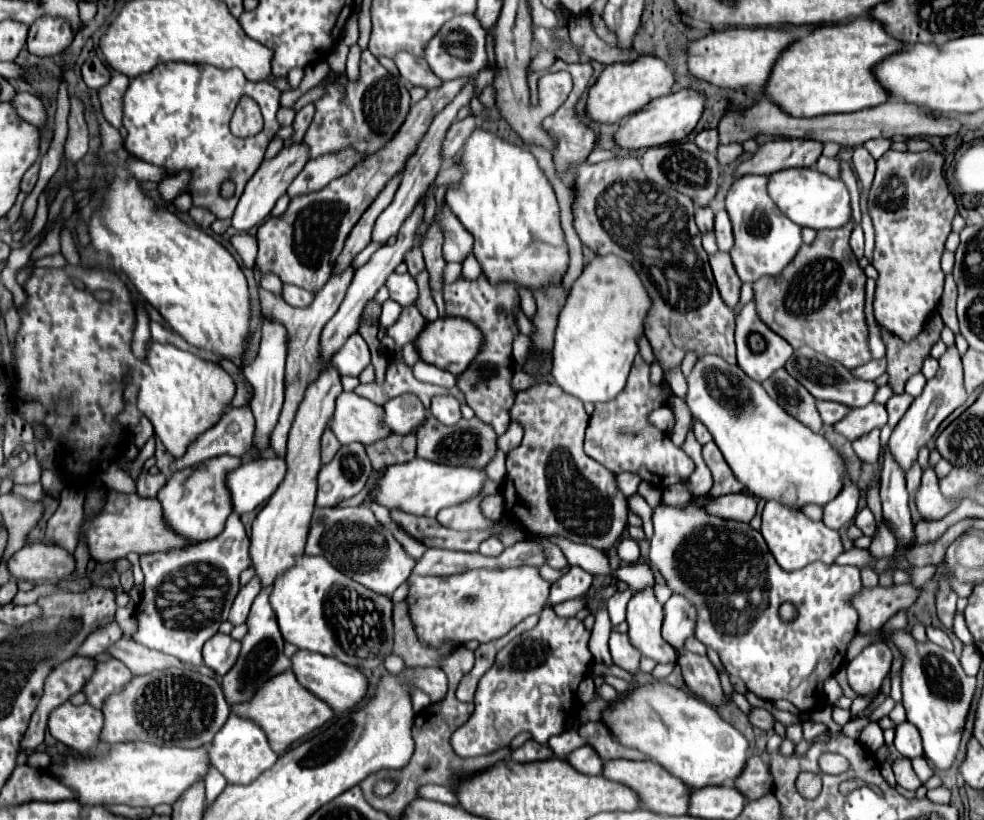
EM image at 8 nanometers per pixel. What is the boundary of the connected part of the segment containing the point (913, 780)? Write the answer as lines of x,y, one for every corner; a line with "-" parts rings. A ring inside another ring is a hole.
898,758
892,762
892,770
896,776
896,782
906,788
906,790
918,790
918,786
922,784
920,778
916,776
916,772
912,770
912,762
908,758

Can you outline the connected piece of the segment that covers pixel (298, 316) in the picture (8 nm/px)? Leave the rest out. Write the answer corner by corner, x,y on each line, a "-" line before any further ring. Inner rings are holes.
348,268
344,274
340,276
332,276
328,280
328,284
318,292
316,300
312,302
312,306
308,308
292,308
290,304
286,304
280,296
274,296
270,294
268,290
262,290
260,288
260,302
262,302
262,312
268,320
278,320
282,322
286,328
288,328
288,360
286,360
286,396
284,396
284,406
282,406
282,414
280,414
280,420
276,424
276,428
272,430
272,436
270,436
270,444
272,444
272,450
284,458
286,456
286,442
288,442
288,432
290,432
290,426
292,426
292,420
296,416
296,410
300,406
300,400
304,398
304,390
306,386
318,376
322,364
318,362
318,338
320,338
320,332
324,328
324,324
334,316
336,308
340,306
340,302
344,300
346,296
346,290
352,282
352,276
354,276
354,270

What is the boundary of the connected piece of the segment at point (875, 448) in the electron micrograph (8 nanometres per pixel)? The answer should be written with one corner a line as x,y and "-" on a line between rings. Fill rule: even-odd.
876,428
876,430
860,436
858,440
852,442
852,448
854,448
854,452
858,454
858,458
862,462
874,464
880,456
880,430

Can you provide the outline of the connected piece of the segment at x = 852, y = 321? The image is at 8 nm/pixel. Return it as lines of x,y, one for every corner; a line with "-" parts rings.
854,222
844,226
818,230
816,240
798,250
792,264
778,276
762,276
754,284
754,300
758,314
776,334
780,334
792,348
810,346
816,352
844,364
858,368
872,360
868,348
868,326
864,316
864,284
866,274
848,244

